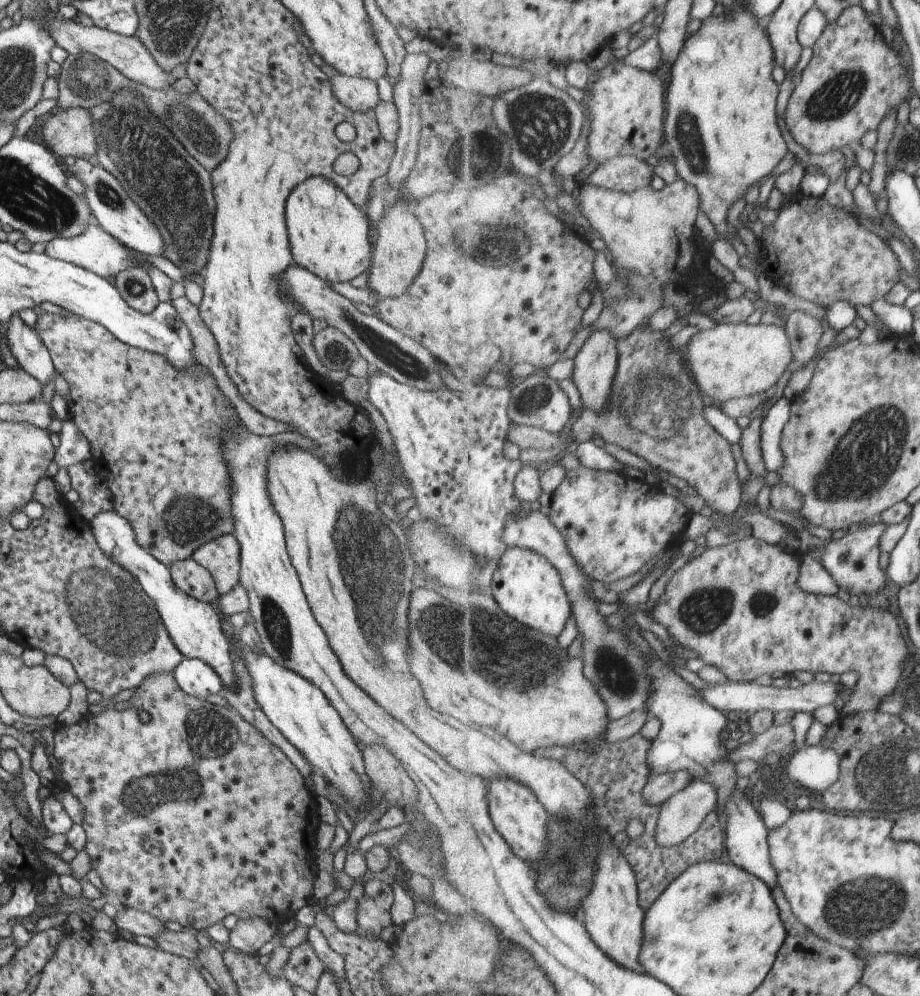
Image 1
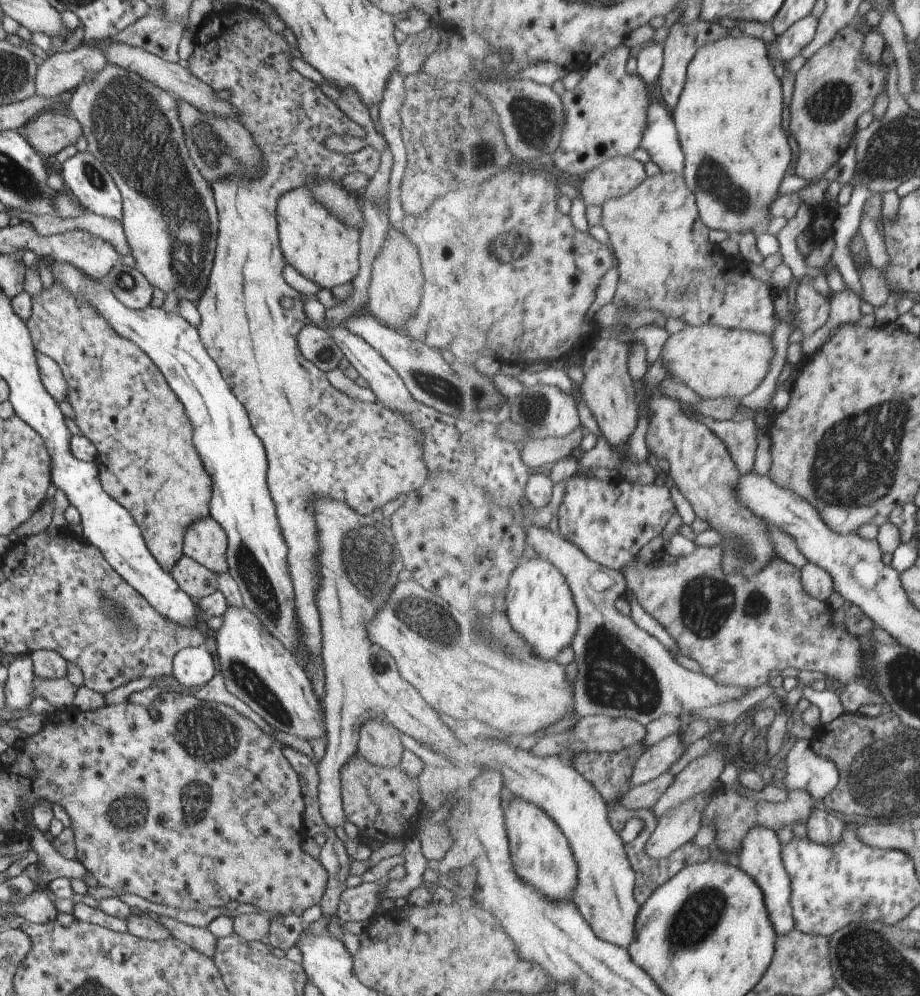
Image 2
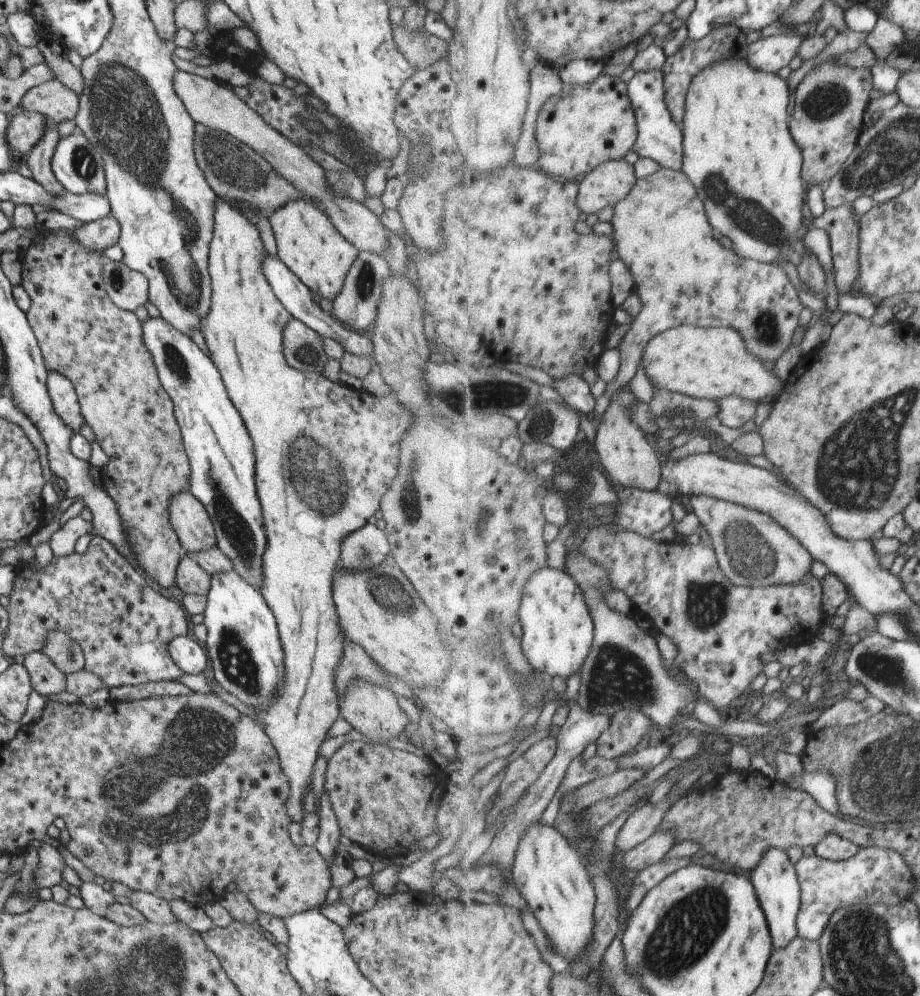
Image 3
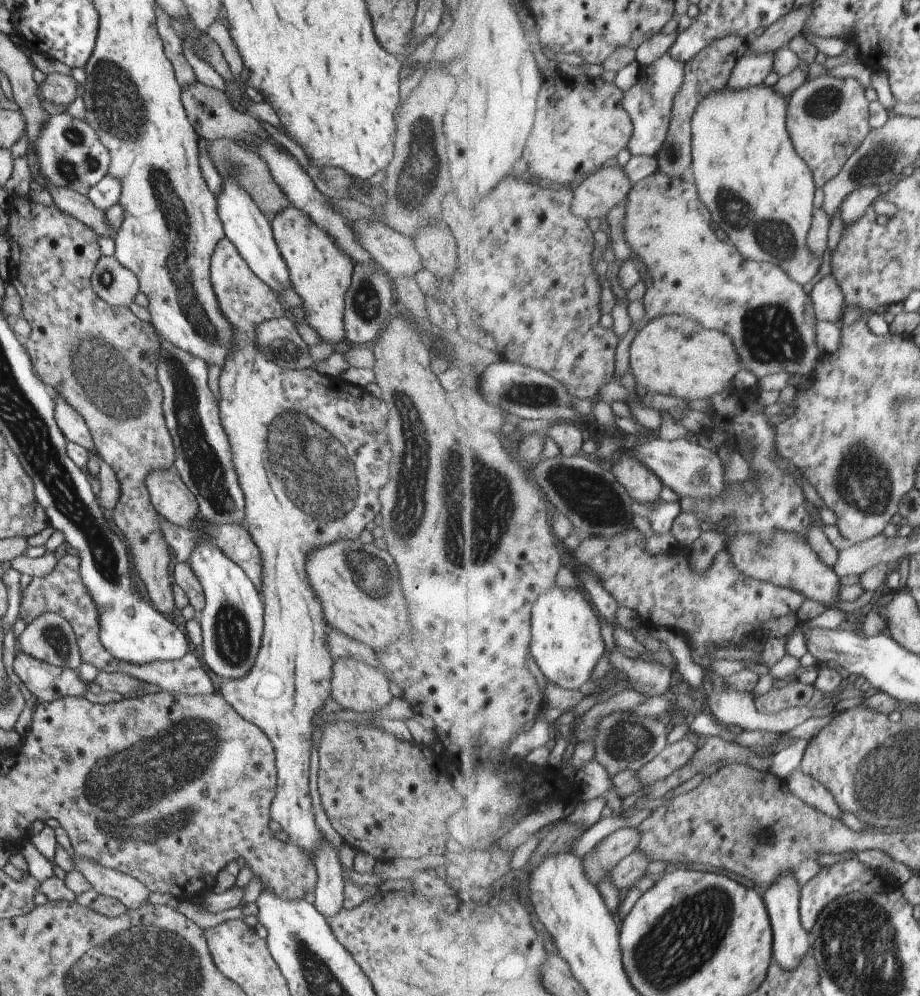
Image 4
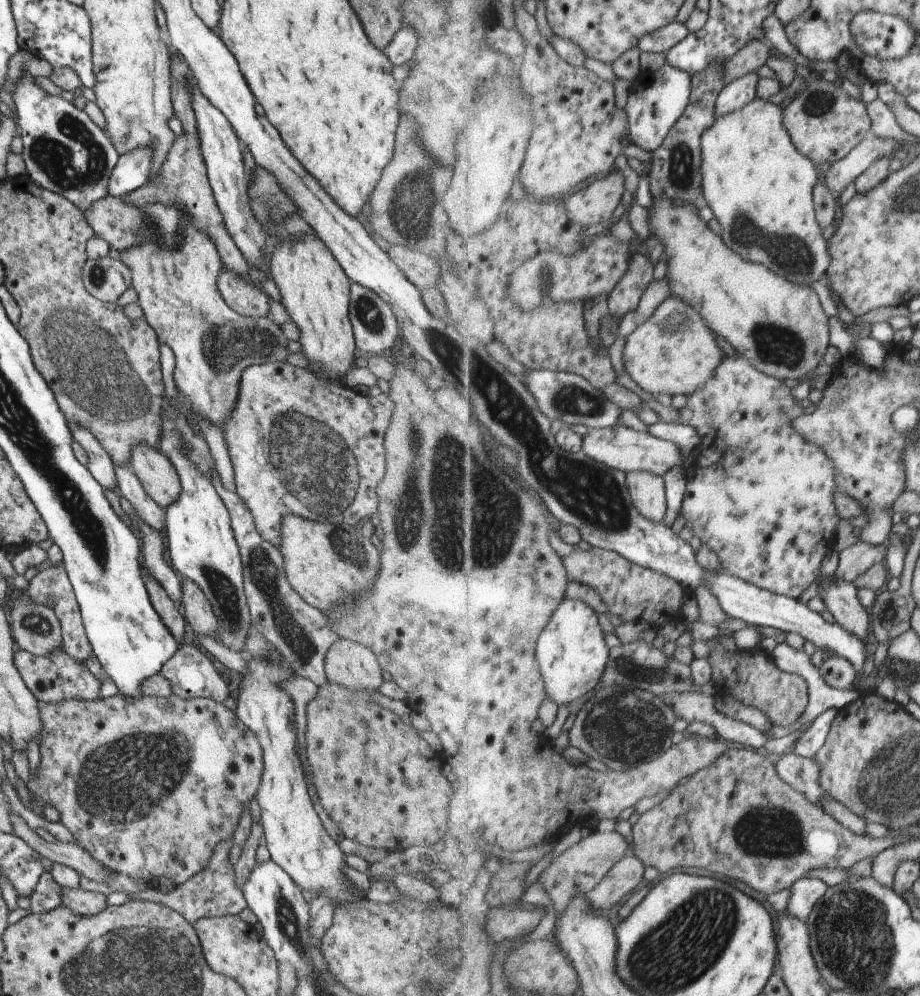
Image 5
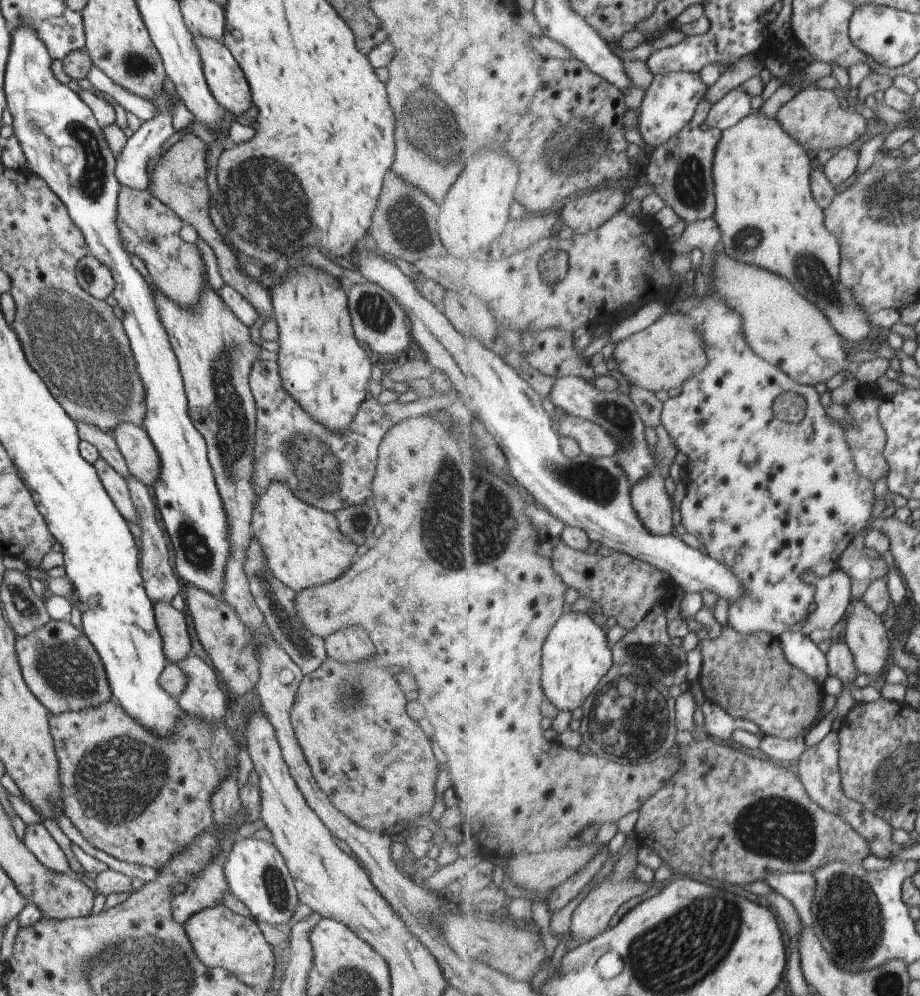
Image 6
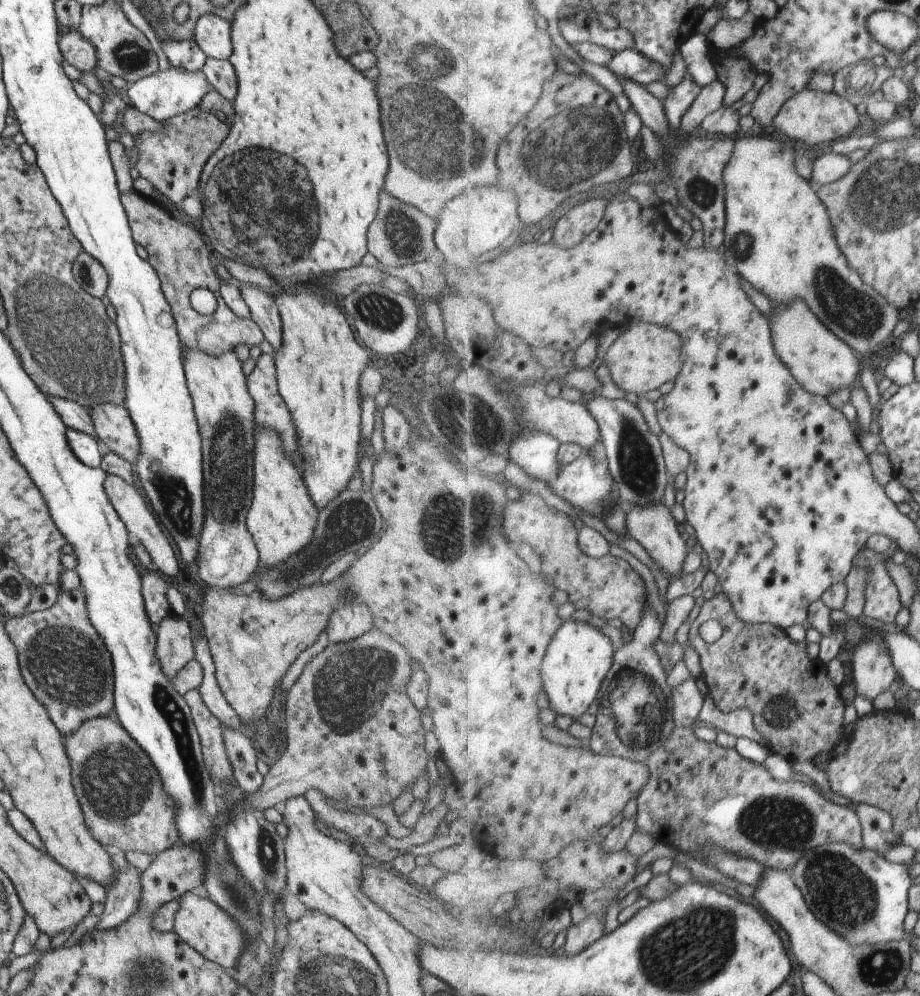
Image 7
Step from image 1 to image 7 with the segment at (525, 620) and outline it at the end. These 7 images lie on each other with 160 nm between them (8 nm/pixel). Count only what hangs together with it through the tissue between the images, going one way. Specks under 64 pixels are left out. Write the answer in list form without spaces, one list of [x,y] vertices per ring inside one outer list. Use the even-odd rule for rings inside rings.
[[[565,621],[562,629],[555,634],[542,667],[550,710],[556,715],[571,716],[574,721],[583,716],[599,696],[603,678],[607,678],[613,666],[613,653],[616,649],[612,641],[589,622]]]

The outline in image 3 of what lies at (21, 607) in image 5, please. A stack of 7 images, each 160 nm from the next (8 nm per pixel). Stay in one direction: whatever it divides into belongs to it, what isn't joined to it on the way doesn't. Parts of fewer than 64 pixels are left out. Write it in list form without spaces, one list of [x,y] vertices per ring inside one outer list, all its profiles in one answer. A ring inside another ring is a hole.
[[[50,631],[46,634],[40,650],[64,674],[80,671],[84,658],[80,646],[63,631]]]

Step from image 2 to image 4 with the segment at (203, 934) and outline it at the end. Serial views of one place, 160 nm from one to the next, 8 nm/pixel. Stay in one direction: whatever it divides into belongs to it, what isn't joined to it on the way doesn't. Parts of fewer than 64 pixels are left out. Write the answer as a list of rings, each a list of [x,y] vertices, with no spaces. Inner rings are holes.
[[[75,854],[71,859],[74,869],[87,879],[98,895],[119,900],[127,910],[135,910],[149,904],[147,896],[151,891],[136,878],[89,862]]]

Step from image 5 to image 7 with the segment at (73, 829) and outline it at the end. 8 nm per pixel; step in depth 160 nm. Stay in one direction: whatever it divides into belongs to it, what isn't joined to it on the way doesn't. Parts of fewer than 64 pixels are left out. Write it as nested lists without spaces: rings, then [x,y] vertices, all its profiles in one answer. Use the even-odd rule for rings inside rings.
[[[113,712],[109,716],[83,722],[73,734],[65,736],[63,743],[71,766],[71,786],[81,806],[83,822],[92,838],[111,851],[134,851],[150,854],[152,857],[176,844],[173,802],[171,798],[167,798],[167,794],[163,794],[159,774],[156,774],[155,768],[147,760],[147,754],[143,754],[143,750],[127,736],[127,732],[115,720]]]

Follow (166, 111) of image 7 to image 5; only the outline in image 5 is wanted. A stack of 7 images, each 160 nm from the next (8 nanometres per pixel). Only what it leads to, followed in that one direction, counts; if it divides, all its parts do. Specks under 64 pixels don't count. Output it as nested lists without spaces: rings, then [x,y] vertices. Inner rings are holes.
[[[139,147],[118,155],[118,161],[111,169],[106,184],[106,194],[109,197],[121,197],[145,185],[150,171],[151,155],[152,151],[148,147]]]

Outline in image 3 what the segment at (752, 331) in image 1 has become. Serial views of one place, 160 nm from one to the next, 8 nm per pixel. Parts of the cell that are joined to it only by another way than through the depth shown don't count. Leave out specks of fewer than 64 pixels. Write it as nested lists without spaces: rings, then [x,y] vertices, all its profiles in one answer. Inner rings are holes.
[[[681,325],[659,333],[646,348],[642,366],[649,380],[660,390],[681,393],[693,398],[721,400],[721,398],[743,398],[748,403],[759,402],[758,399],[772,394],[779,396],[785,382],[775,377],[768,368],[763,366],[763,360],[754,355],[746,344],[743,335],[733,327],[698,327]]]

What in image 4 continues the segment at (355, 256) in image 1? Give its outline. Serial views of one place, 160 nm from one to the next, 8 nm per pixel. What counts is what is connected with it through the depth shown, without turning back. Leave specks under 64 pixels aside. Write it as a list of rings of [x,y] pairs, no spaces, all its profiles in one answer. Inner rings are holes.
[[[293,206],[268,218],[272,237],[286,264],[291,288],[306,308],[308,325],[320,336],[320,342],[338,343],[344,338],[344,294],[352,275],[352,260],[312,220]]]

